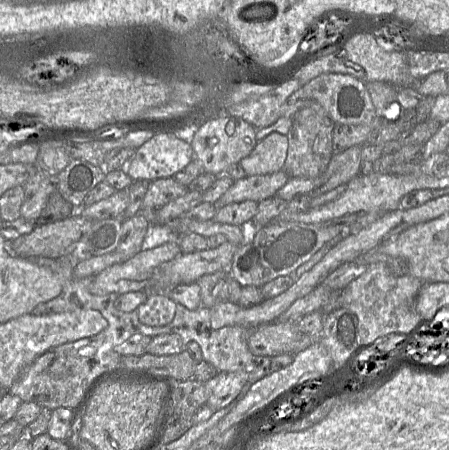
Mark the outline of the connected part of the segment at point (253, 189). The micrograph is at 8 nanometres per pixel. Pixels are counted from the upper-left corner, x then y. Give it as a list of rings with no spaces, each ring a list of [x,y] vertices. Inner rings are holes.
[[[283,171],[265,175],[254,175],[239,179],[219,198],[217,208],[230,203],[252,200],[260,202],[264,199],[276,195],[282,188],[289,176]]]

